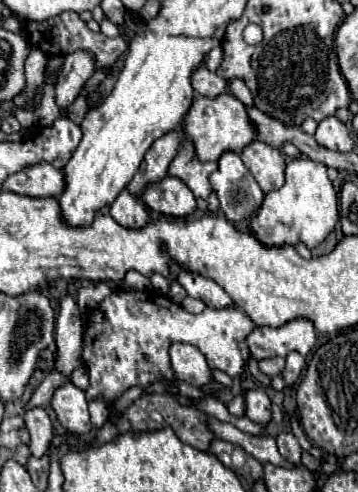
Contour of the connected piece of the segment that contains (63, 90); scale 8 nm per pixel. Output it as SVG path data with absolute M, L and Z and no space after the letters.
M84 49L68 53L64 57L64 65L56 81L56 105L66 109L70 103L74 103L86 79L90 79L94 71L94 53Z

